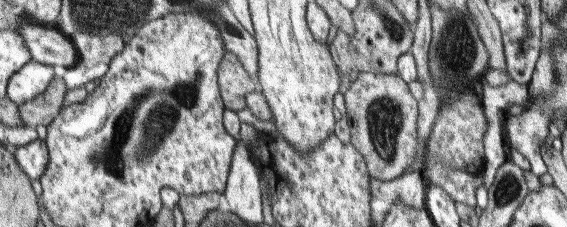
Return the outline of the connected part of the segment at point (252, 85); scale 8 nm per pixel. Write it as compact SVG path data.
M225 51L221 65L217 69L217 76L219 76L219 89L224 107L235 112L245 109L245 95L256 91L257 85L234 53Z

